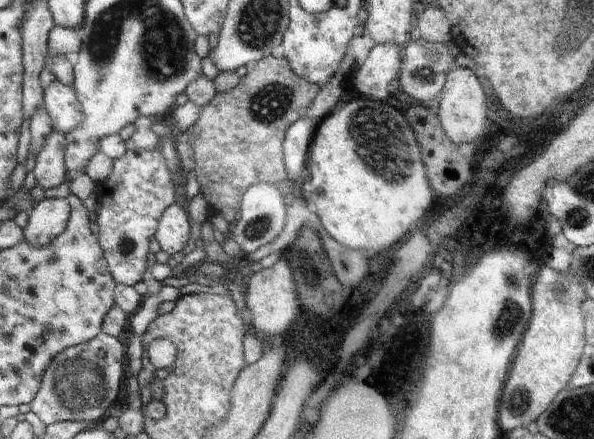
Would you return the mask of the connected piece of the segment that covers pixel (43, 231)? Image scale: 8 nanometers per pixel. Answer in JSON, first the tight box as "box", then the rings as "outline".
{"box":[25,197,72,247],"outline":[[[67,197],[41,200],[27,213],[25,239],[33,247],[51,245],[59,235],[67,231],[72,209]]]}

